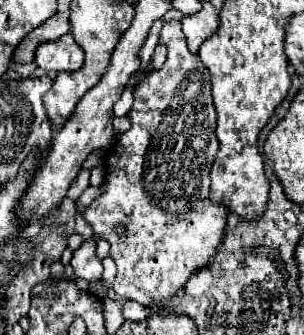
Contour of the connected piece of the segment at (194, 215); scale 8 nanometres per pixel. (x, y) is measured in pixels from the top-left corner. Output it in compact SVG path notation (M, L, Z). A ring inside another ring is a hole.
M171 20L161 30L159 44L169 48L167 60L159 70L147 74L147 78L135 90L135 102L131 112L131 130L119 134L117 144L105 152L105 186L103 194L93 200L85 210L85 220L93 226L95 234L111 242L111 256L117 264L113 290L127 300L137 300L143 306L161 306L173 298L187 280L211 266L211 258L225 236L227 210L213 206L209 198L209 172L219 150L215 136L215 108L211 96L211 76L203 62L189 52L181 24ZM117 226L125 228L125 234L117 234Z

